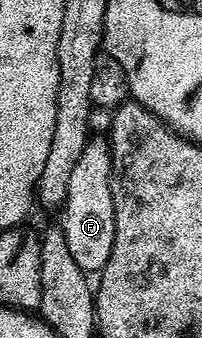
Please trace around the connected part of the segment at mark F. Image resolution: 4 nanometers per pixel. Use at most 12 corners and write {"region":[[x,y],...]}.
{"region":[[106,137],[84,146],[67,184],[61,237],[100,273],[114,247]]}

